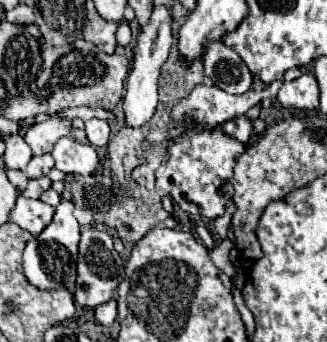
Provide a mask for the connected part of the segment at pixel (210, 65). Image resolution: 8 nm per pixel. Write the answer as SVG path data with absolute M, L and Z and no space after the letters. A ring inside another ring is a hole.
M213 42L207 46L203 66L205 76L229 94L243 94L253 84L253 76L247 64L237 56L237 52L221 42Z

